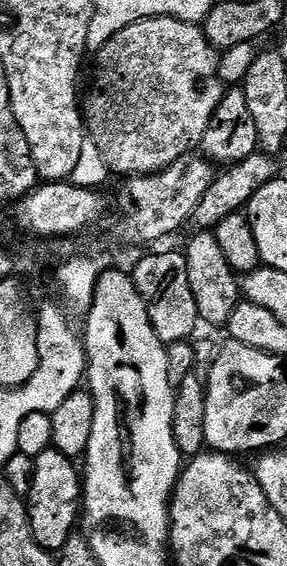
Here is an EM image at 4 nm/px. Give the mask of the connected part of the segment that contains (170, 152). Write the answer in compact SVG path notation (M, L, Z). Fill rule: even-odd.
M160 17L156 19L145 19L136 21L120 33L116 33L97 51L94 58L94 84L90 87L90 92L84 95L84 126L88 132L89 142L100 149L104 157L106 166L110 168L115 176L126 175L125 177L141 177L143 175L154 175L158 171L163 171L165 167L170 167L176 160L183 159L191 154L195 149L201 148L202 138L220 105L224 94L224 84L218 78L219 52L208 41L205 30L199 24L185 23L179 19Z

